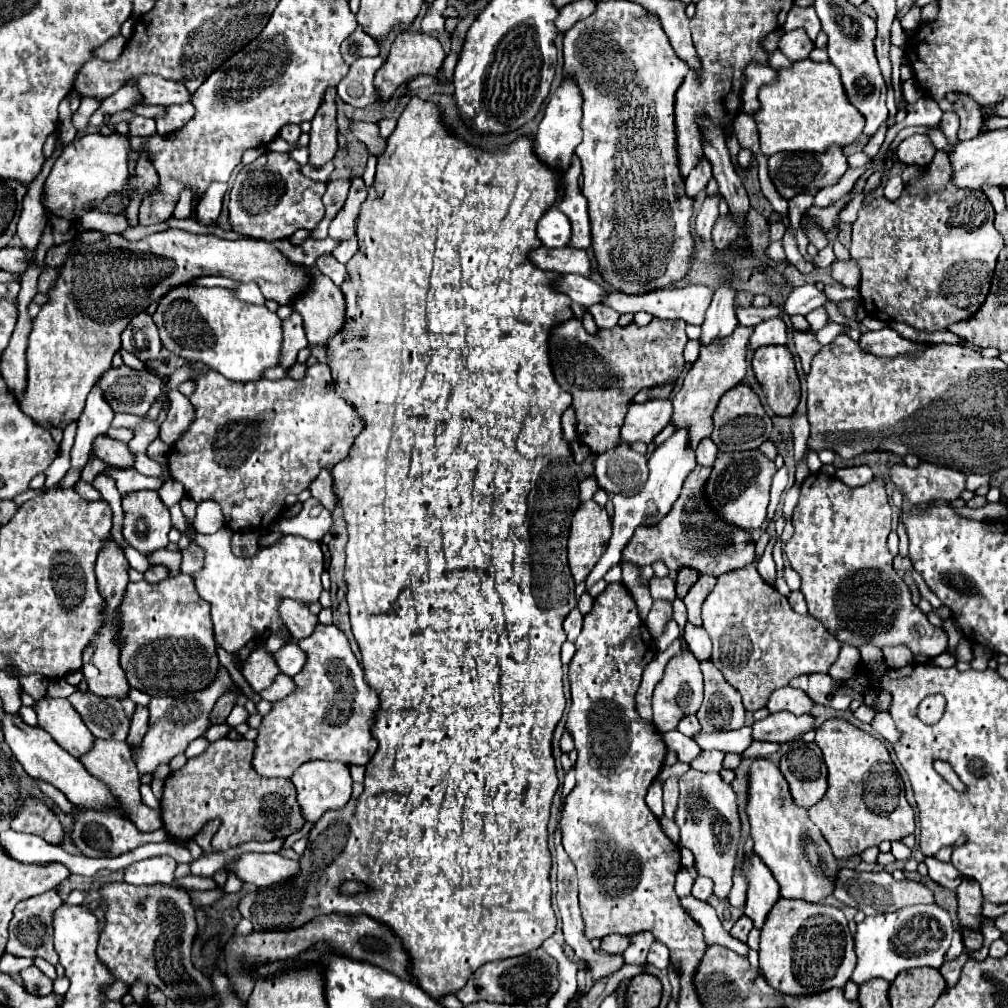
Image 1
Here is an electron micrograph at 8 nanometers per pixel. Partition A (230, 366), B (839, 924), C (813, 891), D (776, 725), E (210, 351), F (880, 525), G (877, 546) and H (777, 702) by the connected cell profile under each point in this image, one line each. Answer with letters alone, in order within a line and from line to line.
A E
B
C
D
F G
H

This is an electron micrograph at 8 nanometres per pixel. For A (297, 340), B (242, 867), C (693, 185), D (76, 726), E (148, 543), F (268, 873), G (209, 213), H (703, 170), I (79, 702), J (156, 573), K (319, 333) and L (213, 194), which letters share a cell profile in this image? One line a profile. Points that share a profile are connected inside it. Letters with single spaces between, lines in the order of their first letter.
A
B F
C H
D
E
G L
I
J
K

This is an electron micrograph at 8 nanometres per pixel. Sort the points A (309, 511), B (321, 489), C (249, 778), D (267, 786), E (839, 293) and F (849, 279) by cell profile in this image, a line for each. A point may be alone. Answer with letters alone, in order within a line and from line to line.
A
B
C D
E
F

